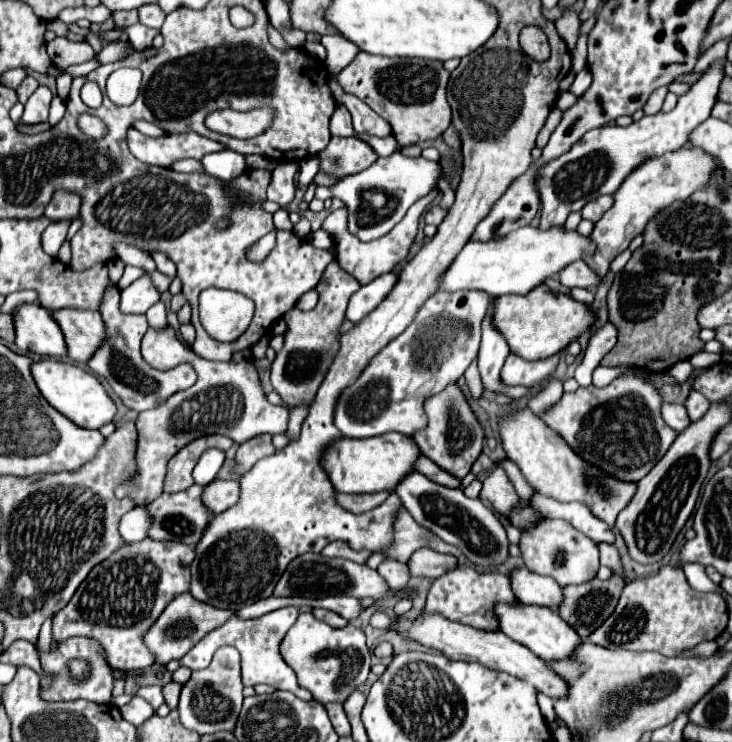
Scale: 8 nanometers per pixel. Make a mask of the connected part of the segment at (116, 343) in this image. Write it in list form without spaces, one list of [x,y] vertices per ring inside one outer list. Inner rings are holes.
[[[109,286],[105,290],[101,306],[99,306],[99,314],[105,324],[105,340],[95,350],[95,354],[89,358],[87,366],[93,368],[95,374],[103,376],[109,382],[113,392],[123,400],[123,404],[127,408],[131,408],[135,412],[155,408],[157,404],[167,400],[173,392],[185,390],[195,384],[197,376],[195,376],[193,368],[189,368],[189,364],[183,364],[181,368],[173,368],[167,372],[153,370],[151,366],[145,364],[139,346],[141,346],[141,338],[147,330],[147,318],[145,318],[145,314],[123,314],[119,310],[119,288],[117,286]]]

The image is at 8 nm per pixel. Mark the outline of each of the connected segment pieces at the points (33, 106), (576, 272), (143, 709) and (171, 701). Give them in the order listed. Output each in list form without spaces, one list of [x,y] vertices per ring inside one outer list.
[[[39,86],[39,88],[31,94],[31,98],[25,102],[25,112],[23,112],[19,124],[33,126],[33,124],[47,122],[51,98],[53,98],[53,94],[49,92],[49,88],[47,88],[47,86]]]
[[[575,260],[559,272],[559,282],[569,288],[591,288],[599,284],[601,278],[593,276],[593,272],[589,272],[589,266],[585,266],[583,260]]]
[[[133,698],[129,704],[121,706],[119,712],[121,712],[121,716],[123,716],[127,722],[131,722],[133,726],[141,726],[149,716],[153,716],[155,710],[153,710],[151,704],[145,702],[143,698]]]
[[[169,682],[163,686],[163,698],[165,698],[165,704],[169,708],[177,708],[179,692],[181,692],[181,684],[177,684],[177,682]]]

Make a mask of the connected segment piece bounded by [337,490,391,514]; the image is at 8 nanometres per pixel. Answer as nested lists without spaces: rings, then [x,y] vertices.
[[[387,490],[385,492],[375,492],[375,494],[337,494],[337,502],[345,510],[355,512],[355,514],[361,514],[361,512],[373,510],[379,504],[383,504],[389,494],[391,492],[387,492]]]

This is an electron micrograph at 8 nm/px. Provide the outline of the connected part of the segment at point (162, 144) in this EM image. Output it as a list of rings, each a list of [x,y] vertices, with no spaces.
[[[135,128],[127,134],[127,144],[131,154],[151,166],[171,166],[175,160],[181,158],[195,158],[201,160],[201,156],[209,152],[223,150],[223,144],[207,140],[203,136],[197,136],[195,132],[187,134],[167,134],[163,138],[149,138]]]

